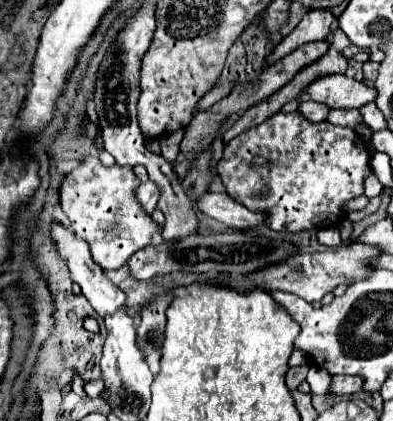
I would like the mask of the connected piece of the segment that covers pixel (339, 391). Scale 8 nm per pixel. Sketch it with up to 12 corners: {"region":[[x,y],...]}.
{"region":[[332,376],[330,394],[350,396],[362,390],[358,376]]}

